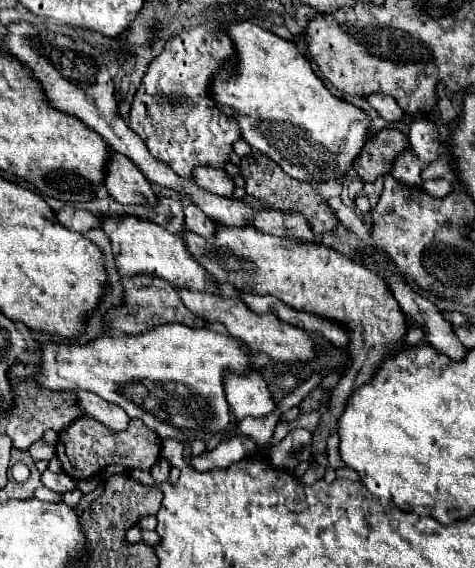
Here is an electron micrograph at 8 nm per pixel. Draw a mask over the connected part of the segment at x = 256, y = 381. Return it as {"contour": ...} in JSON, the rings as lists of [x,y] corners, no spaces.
{"contour":[[[250,367],[244,375],[226,371],[224,373],[224,393],[238,421],[248,415],[264,417],[274,409],[274,401],[270,397],[268,385],[258,373],[258,369],[254,367]]]}

